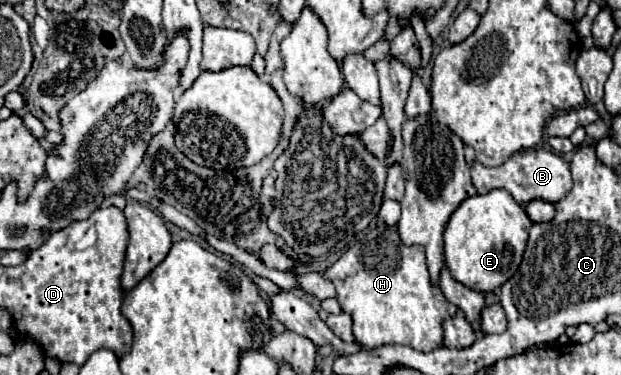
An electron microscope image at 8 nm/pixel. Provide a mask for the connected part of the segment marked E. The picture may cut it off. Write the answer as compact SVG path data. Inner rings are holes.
M490 190L488 194L466 198L450 216L444 232L444 258L452 276L476 292L500 288L522 262L532 220L526 210L506 192Z

